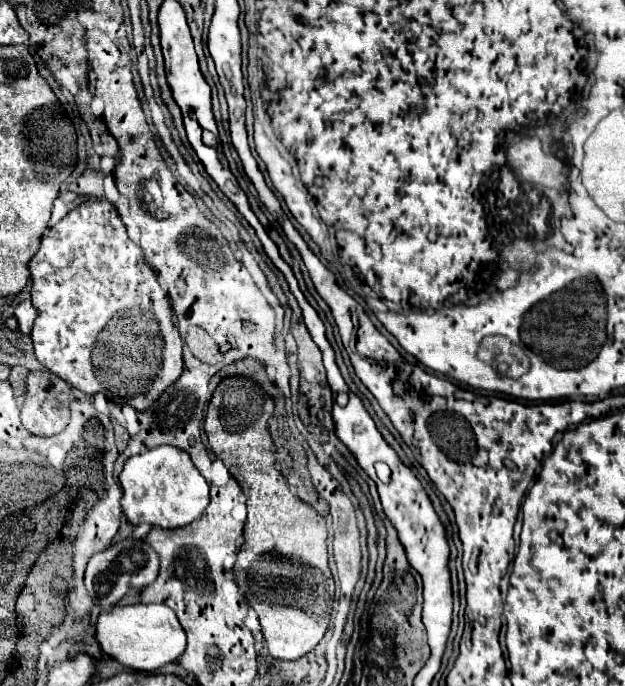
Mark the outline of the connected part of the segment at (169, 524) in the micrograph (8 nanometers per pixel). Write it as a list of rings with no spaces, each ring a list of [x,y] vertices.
[[[164,444],[128,458],[120,474],[120,484],[124,492],[122,510],[134,526],[146,522],[160,528],[180,528],[198,520],[210,502],[206,480],[194,466],[190,454],[176,446]]]

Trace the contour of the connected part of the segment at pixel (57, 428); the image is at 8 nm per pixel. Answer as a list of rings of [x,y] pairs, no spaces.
[[[48,370],[30,372],[28,394],[22,406],[22,424],[36,436],[60,434],[68,420],[70,384]]]

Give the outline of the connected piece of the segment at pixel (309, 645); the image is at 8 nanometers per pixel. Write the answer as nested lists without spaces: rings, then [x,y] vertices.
[[[228,376],[214,390],[214,396],[212,396],[210,404],[208,404],[208,414],[206,414],[206,420],[204,420],[204,430],[206,430],[208,444],[210,444],[212,452],[226,464],[226,468],[230,470],[230,474],[234,476],[234,480],[240,484],[240,488],[246,494],[246,506],[248,506],[248,522],[244,526],[246,542],[242,544],[242,548],[238,552],[238,560],[234,564],[234,580],[236,580],[238,588],[244,592],[248,604],[256,610],[256,614],[260,618],[262,634],[266,638],[266,646],[268,646],[270,656],[278,658],[278,660],[300,660],[302,656],[306,656],[322,640],[322,636],[324,636],[324,632],[328,628],[328,620],[330,620],[330,612],[332,612],[332,600],[334,600],[334,580],[332,580],[332,574],[330,574],[330,568],[328,568],[328,554],[326,554],[326,536],[328,536],[326,520],[312,506],[308,506],[300,498],[292,496],[284,476],[274,468],[274,456],[272,456],[272,450],[270,450],[272,448],[272,438],[268,434],[268,418],[272,416],[272,410],[274,410],[274,400],[252,378],[248,378],[248,376]]]

